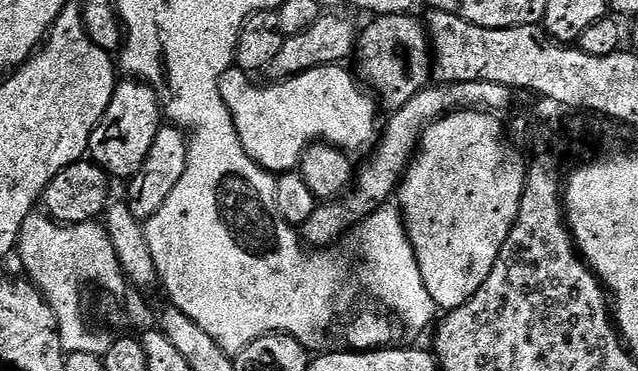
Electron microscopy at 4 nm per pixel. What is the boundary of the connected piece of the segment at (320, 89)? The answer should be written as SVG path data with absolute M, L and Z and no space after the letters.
M235 65L223 73L219 93L233 114L239 141L264 171L292 172L311 143L330 143L346 153L369 149L377 143L378 100L362 86L352 70L345 69L341 65L316 67L290 79L266 82L266 87L249 83L250 76Z

